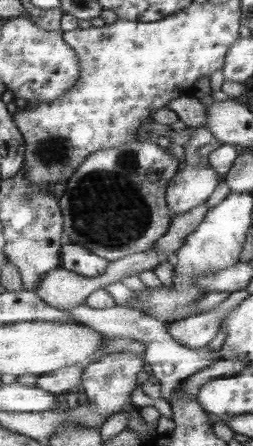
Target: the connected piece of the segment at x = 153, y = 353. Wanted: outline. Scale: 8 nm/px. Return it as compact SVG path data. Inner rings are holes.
M80 303L80 307L71 309L71 313L75 321L80 325L96 330L102 333L104 337L111 339L133 339L134 341L141 341L143 343L144 355L143 360L148 363L150 373L160 383L160 396L166 401L170 399L173 393L173 388L179 382L185 380L192 373L214 365L216 361L222 360L222 353L212 352L207 348L207 345L200 349L190 349L184 345L180 345L174 341L170 334L167 332L165 324L155 317L143 314L134 308L126 308L125 306L113 306L104 309L92 309Z

